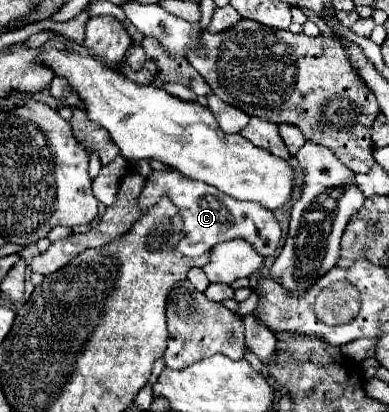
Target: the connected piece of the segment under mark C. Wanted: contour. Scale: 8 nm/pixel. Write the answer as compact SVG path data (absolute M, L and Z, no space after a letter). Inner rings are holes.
M175 169L153 171L147 177L145 189L139 197L141 211L147 213L147 209L151 205L155 205L159 201L159 197L163 197L163 195L167 195L181 211L181 217L183 217L183 223L185 223L183 225L185 237L181 239L177 251L183 253L185 257L195 259L203 253L209 253L209 249L213 245L217 245L221 241L231 241L231 239L243 239L249 245L253 245L253 249L261 257L269 257L269 255L275 253L275 249L281 241L279 223L269 209L265 209L263 205L257 205L257 203L237 201L237 199L221 193L217 187L193 181L193 179L185 177L183 173L177 173Z

